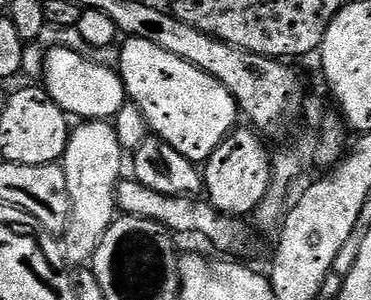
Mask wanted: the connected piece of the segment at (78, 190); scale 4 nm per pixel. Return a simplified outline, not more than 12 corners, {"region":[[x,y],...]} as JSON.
{"region":[[111,122],[71,128],[64,258],[84,265],[118,217],[126,150]]}

